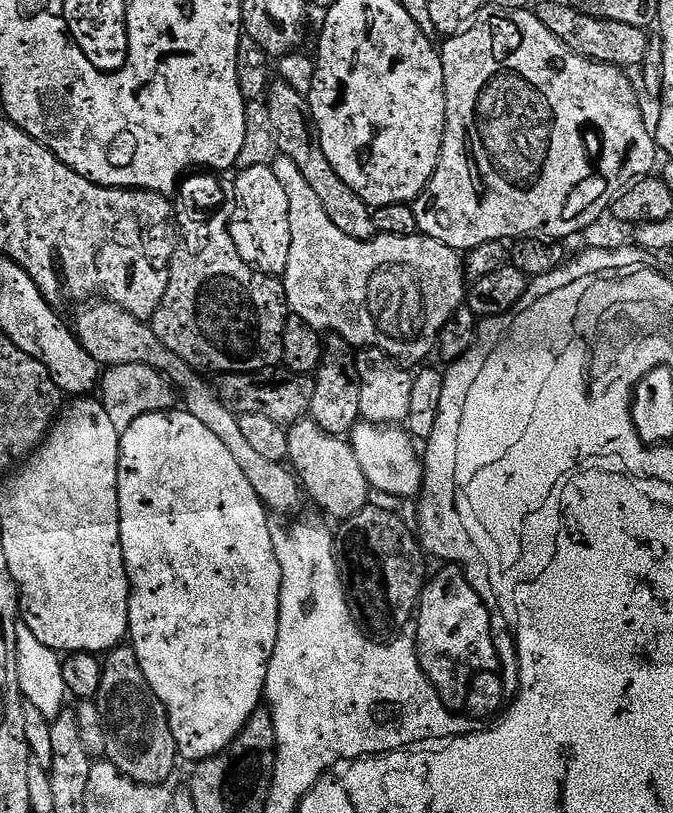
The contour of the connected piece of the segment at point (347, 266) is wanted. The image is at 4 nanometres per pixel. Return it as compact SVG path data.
M277 155L276 161L271 161L270 166L274 174L278 174L278 182L282 182L282 190L286 190L286 202L290 202L290 262L286 262L286 270L282 277L284 285L284 299L291 315L302 318L311 328L316 329L321 334L332 333L341 336L346 343L352 345L353 349L362 348L383 348L392 350L397 347L392 340L368 340L360 338L360 328L364 326L342 326L342 302L348 306L348 302L356 302L356 294L360 294L360 288L366 284L370 272L378 264L386 262L420 262L420 248L432 248L432 240L423 234L414 236L385 236L383 234L373 235L371 240L355 240L350 238L350 234L342 234L334 222L330 222L330 214L318 202L318 194L310 190L310 182L302 178L298 166L290 158Z

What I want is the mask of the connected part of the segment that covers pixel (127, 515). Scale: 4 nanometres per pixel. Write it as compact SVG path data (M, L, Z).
M161 410L159 412L145 412L144 415L139 416L134 422L130 422L127 428L123 429L120 434L120 461L118 462L118 510L120 511L120 545L124 554L124 564L128 570L128 581L130 587L130 595L128 597L128 636L130 637L130 647L137 656L137 662L140 664L142 674L146 674L146 682L150 686L150 690L162 702L162 706L168 715L170 722L170 730L174 734L174 742L176 743L176 751L181 757L184 756L191 762L199 762L202 760L209 760L211 756L217 756L219 752L223 752L233 740L239 736L240 732L248 725L248 720L252 713L257 708L261 707L262 697L264 694L264 683L266 682L267 667L260 666L260 668L251 668L248 665L248 631L252 628L252 620L256 620L264 611L267 610L268 604L264 601L264 596L258 589L252 585L252 575L259 570L263 564L271 565L274 560L272 550L272 538L274 535L273 529L268 529L268 516L270 517L269 509L266 507L260 495L254 490L254 486L250 486L250 478L246 478L246 474L242 474L242 466L240 465L241 457L235 456L234 453L228 449L228 444L224 441L225 437L219 432L215 432L209 425L198 422L198 418L191 416L187 410L179 410L180 412L167 412Z

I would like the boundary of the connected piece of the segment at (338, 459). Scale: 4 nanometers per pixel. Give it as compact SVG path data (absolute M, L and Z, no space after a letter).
M311 418L297 420L288 428L288 459L291 471L300 481L303 491L336 522L349 520L363 508L369 507L370 485L362 466L354 454L351 443L345 437L326 434L318 422Z

